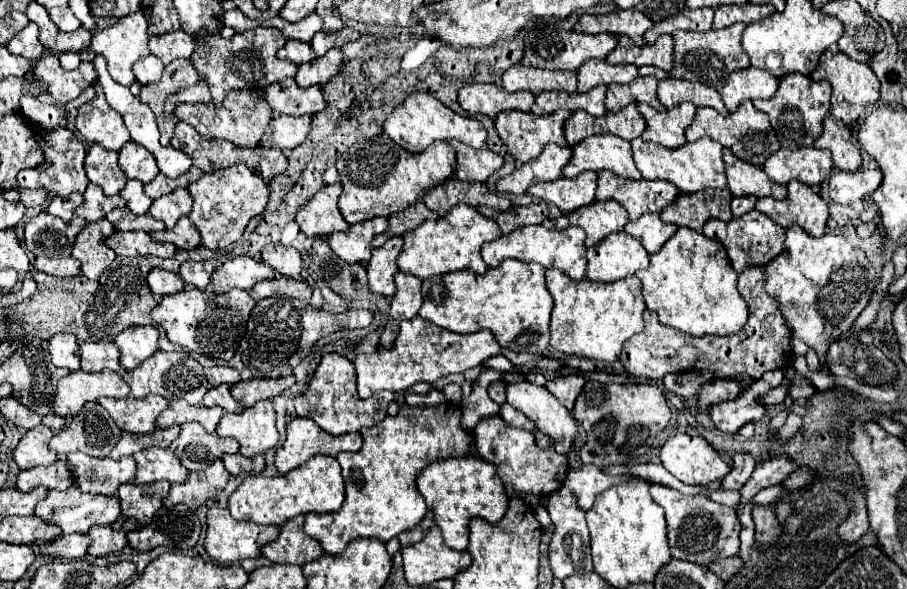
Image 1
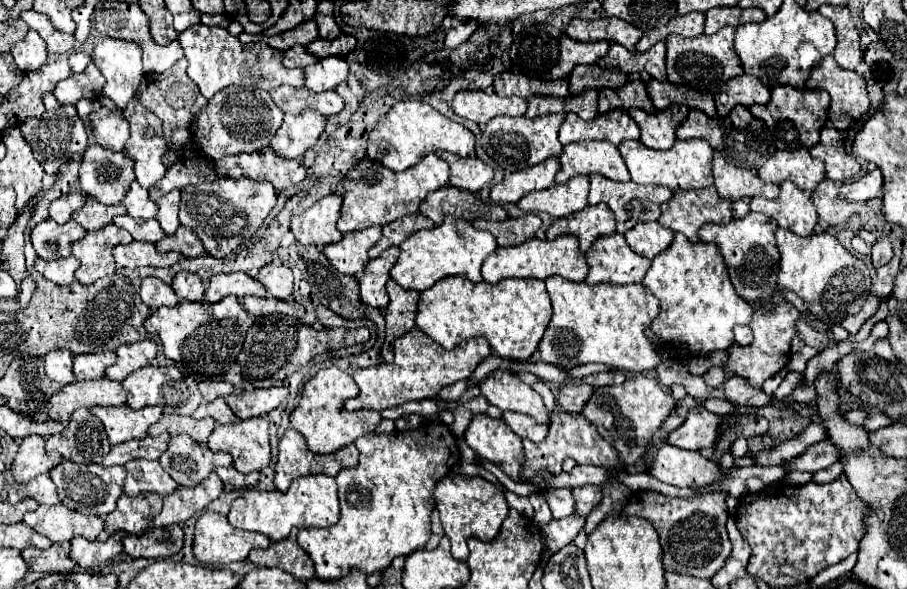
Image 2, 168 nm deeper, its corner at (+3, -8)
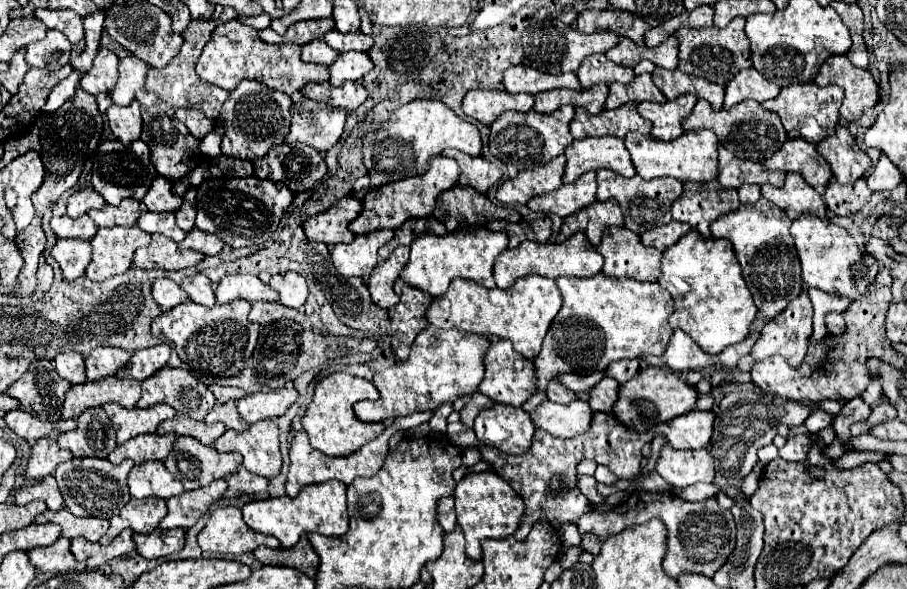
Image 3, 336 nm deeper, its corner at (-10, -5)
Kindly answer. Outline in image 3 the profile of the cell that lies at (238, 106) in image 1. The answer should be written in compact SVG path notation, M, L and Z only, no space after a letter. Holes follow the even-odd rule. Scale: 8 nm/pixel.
M241 81L237 89L229 93L229 99L225 101L219 115L219 123L225 127L225 137L221 143L223 155L251 161L265 157L265 153L269 153L269 149L279 141L283 141L285 135L289 133L289 117L291 117L289 109L291 109L289 95L269 89L259 81Z

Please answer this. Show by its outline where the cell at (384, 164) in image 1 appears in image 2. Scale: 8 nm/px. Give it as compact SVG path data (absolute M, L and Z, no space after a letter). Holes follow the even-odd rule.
M436 154L424 156L416 166L412 166L404 172L392 172L390 168L384 168L384 164L364 156L346 174L338 230L342 234L346 234L346 232L354 232L354 230L364 230L368 226L384 226L396 218L416 214L418 206L426 198L426 194L446 186L448 178L450 178L448 164Z

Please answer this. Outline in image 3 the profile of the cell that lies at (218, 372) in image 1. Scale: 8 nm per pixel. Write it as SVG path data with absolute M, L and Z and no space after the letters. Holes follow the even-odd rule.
M211 385L209 387L211 393L215 395L217 403L227 403L227 401L239 401L241 397L245 397L247 393L239 387L221 387L221 385Z

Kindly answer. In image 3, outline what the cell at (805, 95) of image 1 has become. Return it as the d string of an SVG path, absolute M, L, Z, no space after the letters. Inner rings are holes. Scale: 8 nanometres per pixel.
M805 83L805 85L783 87L779 97L769 99L761 105L769 111L775 111L781 117L781 123L783 123L783 127L785 127L785 131L791 139L793 137L803 137L807 141L819 143L823 137L829 137L829 133L835 131L841 101L843 101L843 89L841 87L837 87L837 85L819 87L815 83Z

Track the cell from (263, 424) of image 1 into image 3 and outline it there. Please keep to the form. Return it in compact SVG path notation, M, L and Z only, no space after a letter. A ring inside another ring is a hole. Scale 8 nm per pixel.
M259 421L249 425L247 431L225 431L215 447L219 451L237 451L243 455L243 467L255 475L273 479L281 471L279 453L279 427L275 421Z

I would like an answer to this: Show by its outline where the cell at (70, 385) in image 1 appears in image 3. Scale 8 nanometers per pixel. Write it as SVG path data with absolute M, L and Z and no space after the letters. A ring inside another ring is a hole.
M107 377L101 381L87 381L73 385L65 393L63 401L63 419L77 419L89 407L101 407L105 403L119 403L133 409L141 395L141 383L135 379Z

